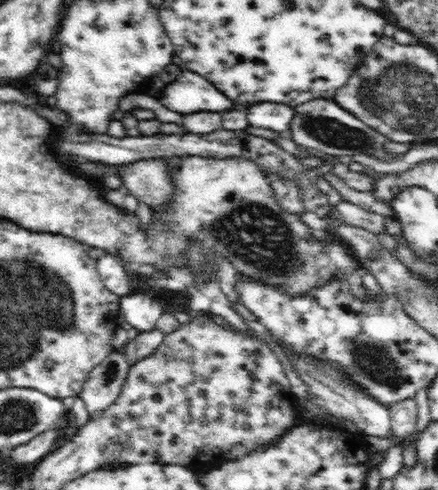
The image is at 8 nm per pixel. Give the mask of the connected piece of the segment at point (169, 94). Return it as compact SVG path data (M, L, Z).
M182 70L177 79L162 89L156 98L167 109L180 115L236 109L231 98L218 91L205 77L188 70Z

